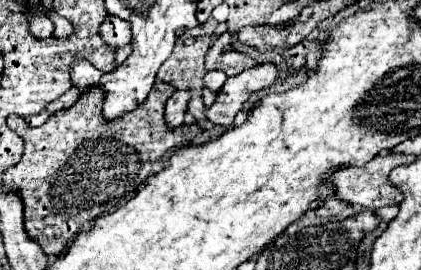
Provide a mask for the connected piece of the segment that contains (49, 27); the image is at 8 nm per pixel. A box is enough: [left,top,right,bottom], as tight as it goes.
[29,16,55,38]

